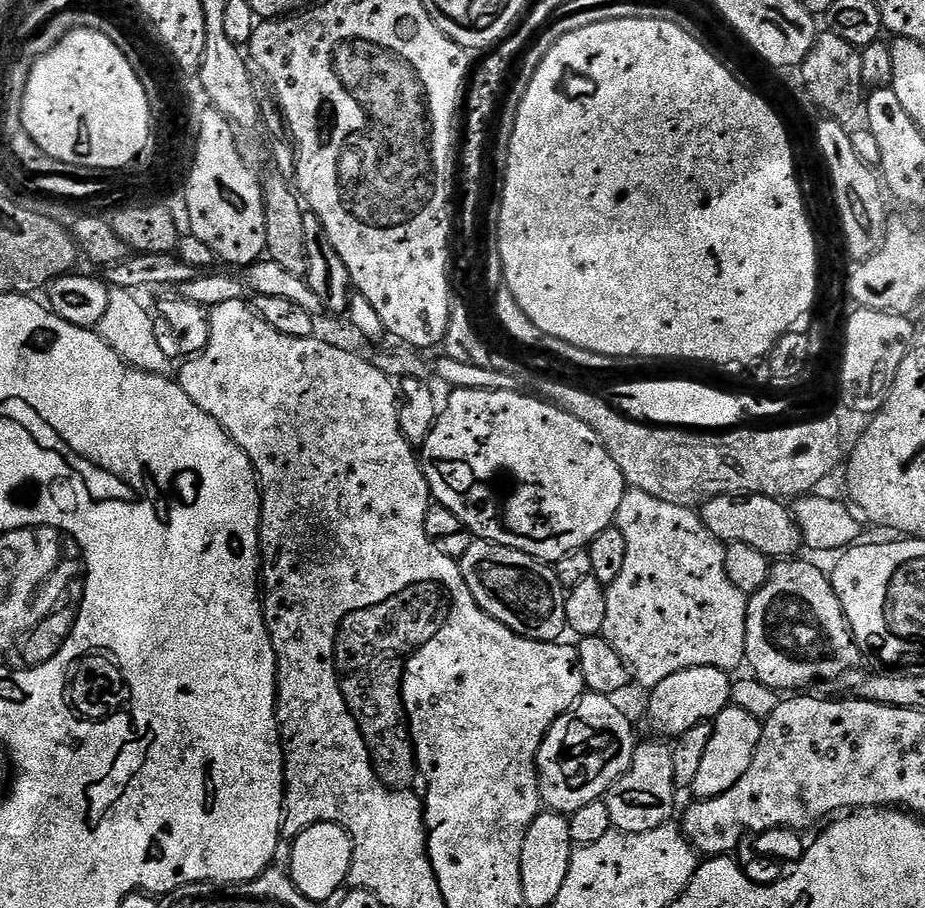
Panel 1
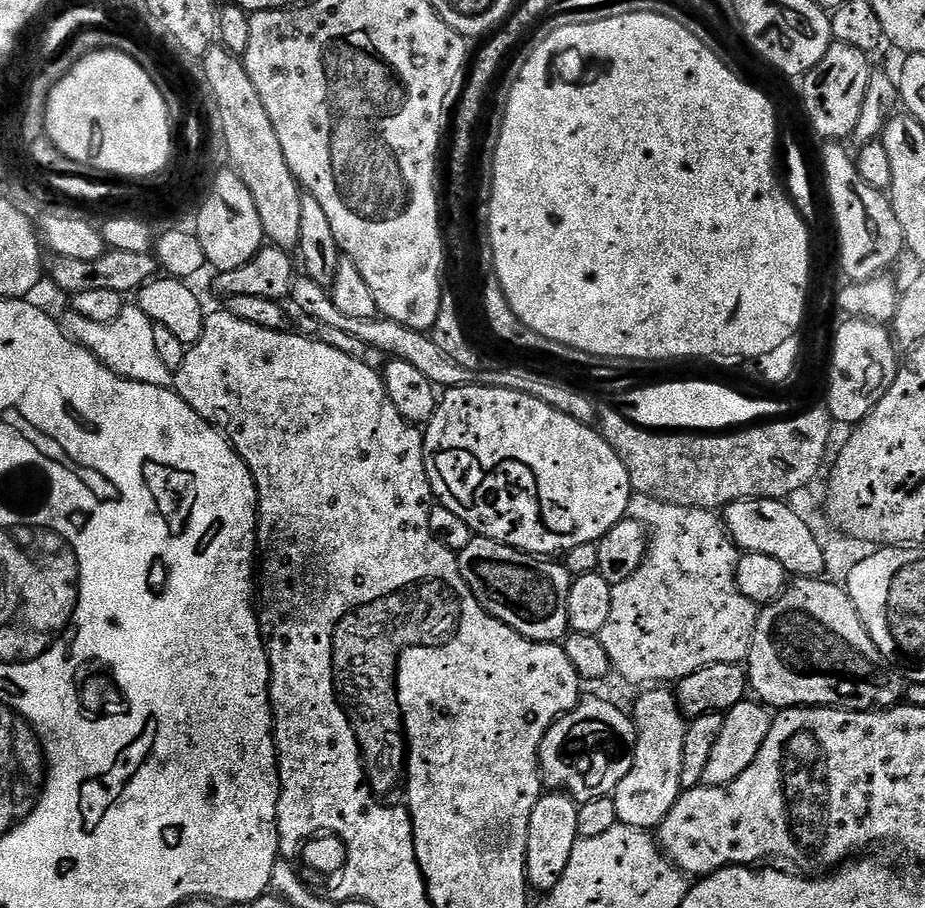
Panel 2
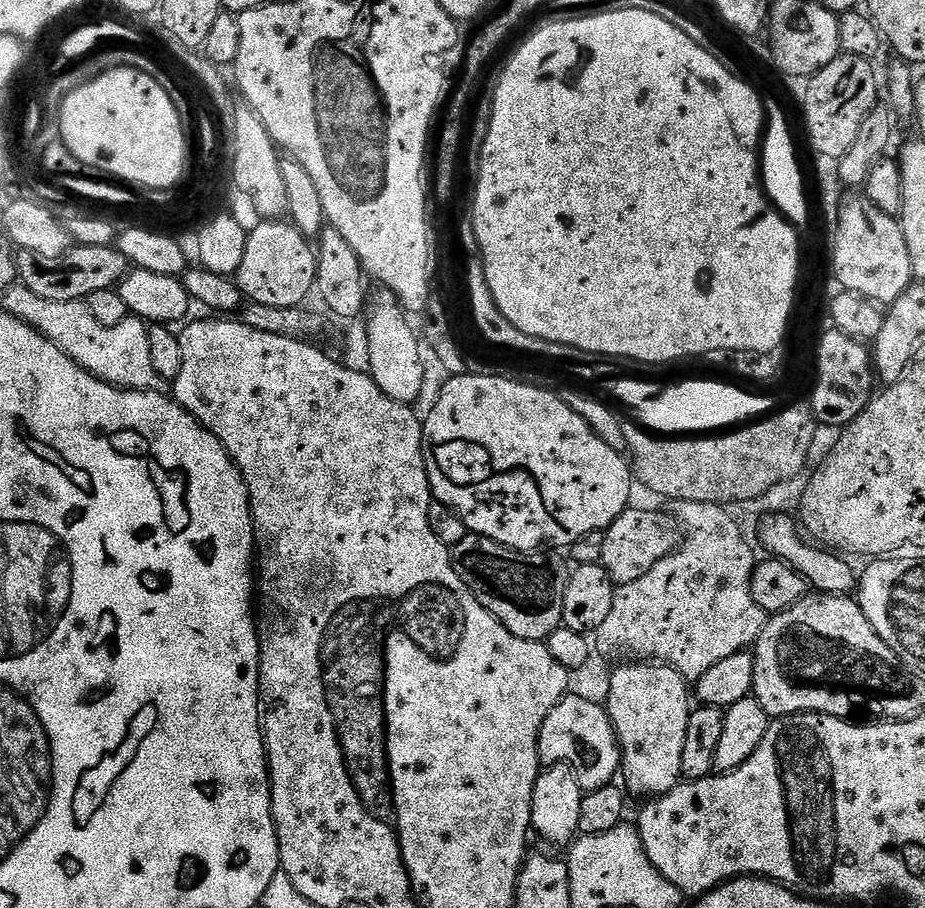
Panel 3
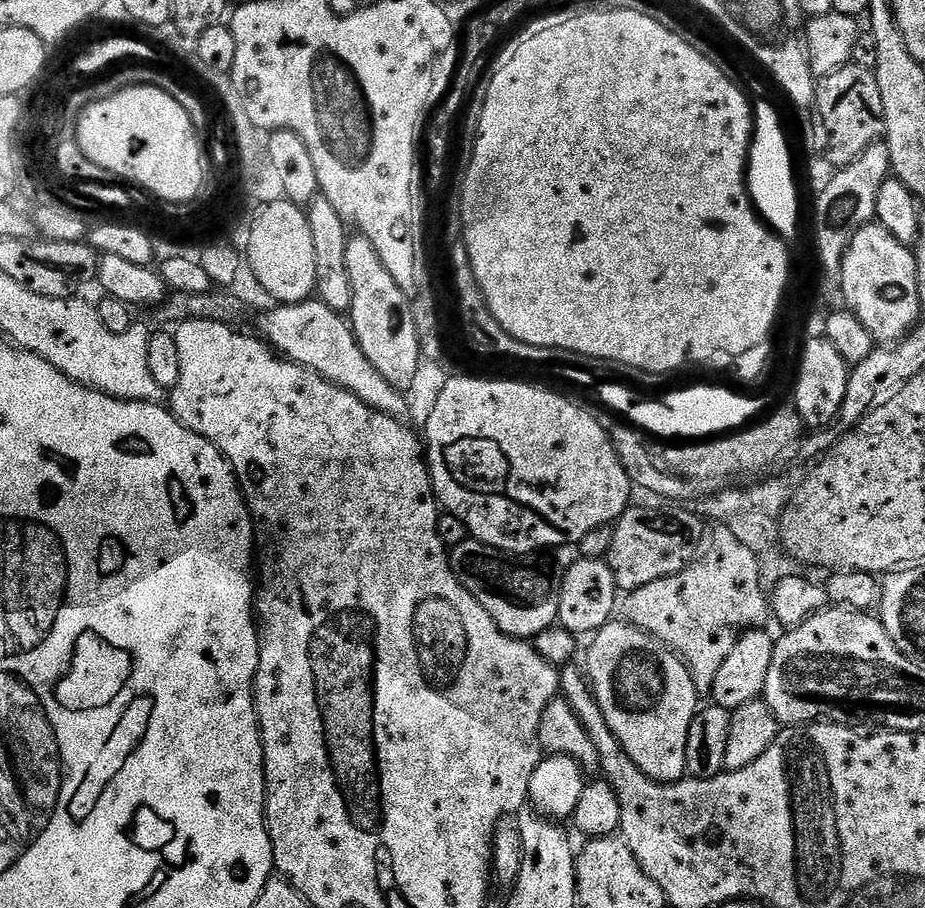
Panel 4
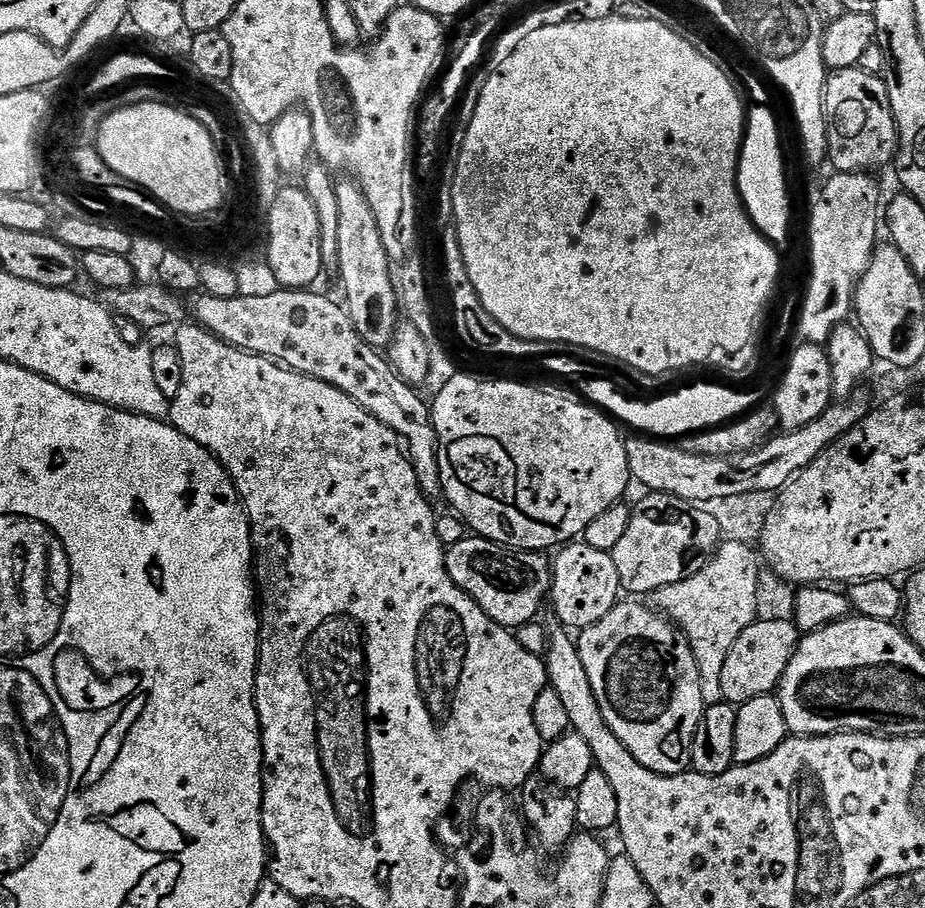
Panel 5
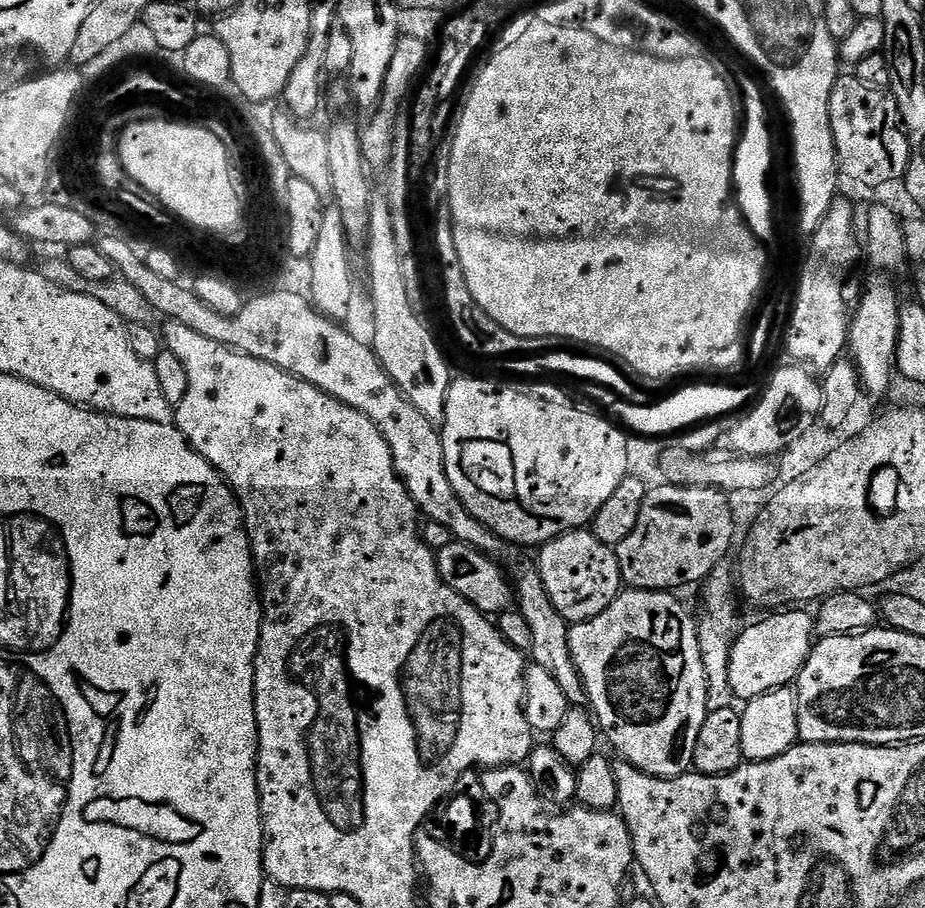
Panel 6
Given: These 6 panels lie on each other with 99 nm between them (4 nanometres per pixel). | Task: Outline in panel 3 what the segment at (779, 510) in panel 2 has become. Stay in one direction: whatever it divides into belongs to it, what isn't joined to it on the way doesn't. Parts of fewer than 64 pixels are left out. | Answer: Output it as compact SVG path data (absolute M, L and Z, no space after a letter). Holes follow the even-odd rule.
M791 515L764 516L762 522L764 525L760 528L760 540L764 543L765 550L768 551L765 553L769 557L785 560L790 567L798 570L817 593L829 596L848 596L857 591L858 572L847 564L849 561L843 555L805 539L801 525Z

